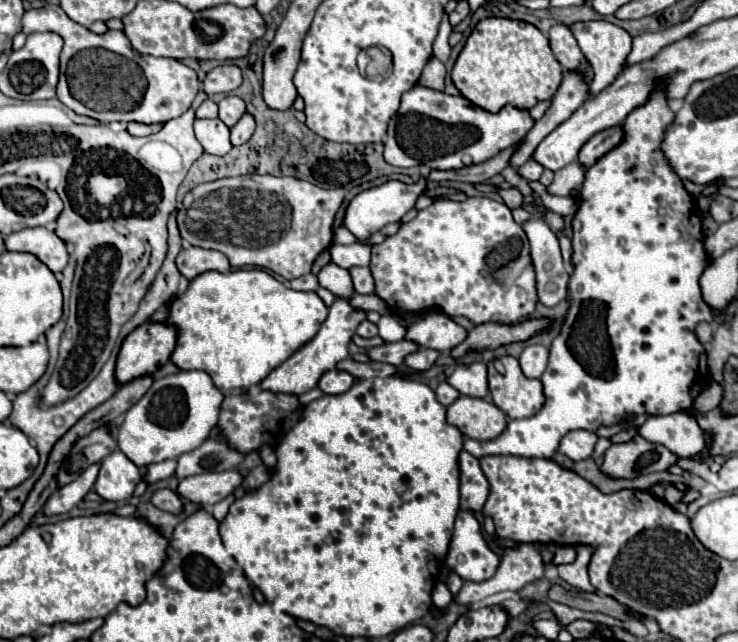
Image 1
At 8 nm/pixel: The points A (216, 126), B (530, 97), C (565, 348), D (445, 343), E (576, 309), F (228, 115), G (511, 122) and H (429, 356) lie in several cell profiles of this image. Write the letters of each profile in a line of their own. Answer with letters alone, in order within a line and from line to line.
A
B
C E
D
F
G
H

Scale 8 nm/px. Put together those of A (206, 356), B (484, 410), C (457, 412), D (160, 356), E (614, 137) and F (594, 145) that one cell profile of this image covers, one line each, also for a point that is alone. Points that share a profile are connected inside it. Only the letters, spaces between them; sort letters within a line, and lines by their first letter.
A
B C
D
E F

